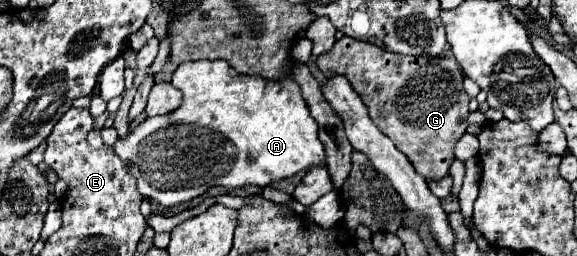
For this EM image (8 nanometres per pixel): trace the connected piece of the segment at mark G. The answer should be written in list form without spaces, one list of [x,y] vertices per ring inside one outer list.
[[[342,36],[336,40],[330,52],[318,56],[316,66],[326,76],[344,76],[356,88],[360,98],[364,100],[372,122],[394,142],[394,146],[408,156],[414,170],[424,178],[444,178],[452,160],[454,160],[454,144],[466,132],[466,118],[468,118],[468,96],[464,92],[462,80],[464,74],[460,64],[454,58],[442,56],[398,56],[376,44],[354,40]]]

